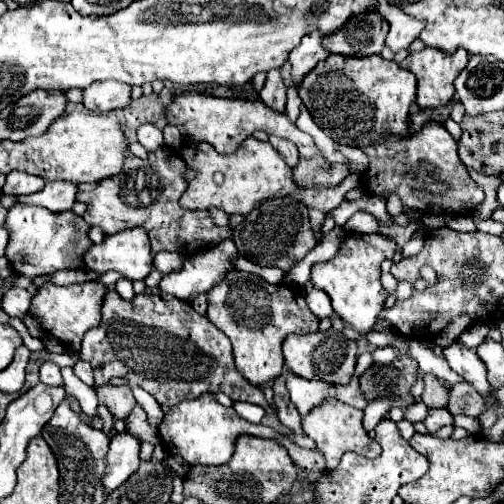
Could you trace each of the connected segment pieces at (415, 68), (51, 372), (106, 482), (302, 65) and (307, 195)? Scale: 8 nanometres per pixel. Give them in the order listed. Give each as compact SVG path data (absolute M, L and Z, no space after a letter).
M423 48L421 52L413 52L409 54L401 66L411 70L417 76L417 104L421 108L437 108L437 106L445 106L451 98L453 98L453 80L457 78L457 74L467 66L469 54L465 48L457 48L455 52L447 54L439 48Z
M43 362L43 364L41 364L41 382L43 382L43 384L49 384L49 386L59 386L59 384L63 384L59 366L53 364L53 362Z
M127 432L115 434L111 438L111 444L109 444L107 468L105 468L105 474L101 480L105 494L111 494L121 484L125 484L129 480L129 476L133 476L137 472L139 464L141 464L139 440Z
M315 30L313 34L307 34L301 44L289 54L289 62L293 64L293 82L295 86L301 82L301 78L319 62L329 56L329 52L321 44L321 32Z
M349 174L345 178L345 184L341 184L339 188L325 188L325 190L309 190L309 188L303 188L301 190L301 200L313 208L319 208L321 212L331 212L333 208L337 208L343 200L345 200L345 194L351 190L351 186L357 186L359 184L359 176L357 174Z

